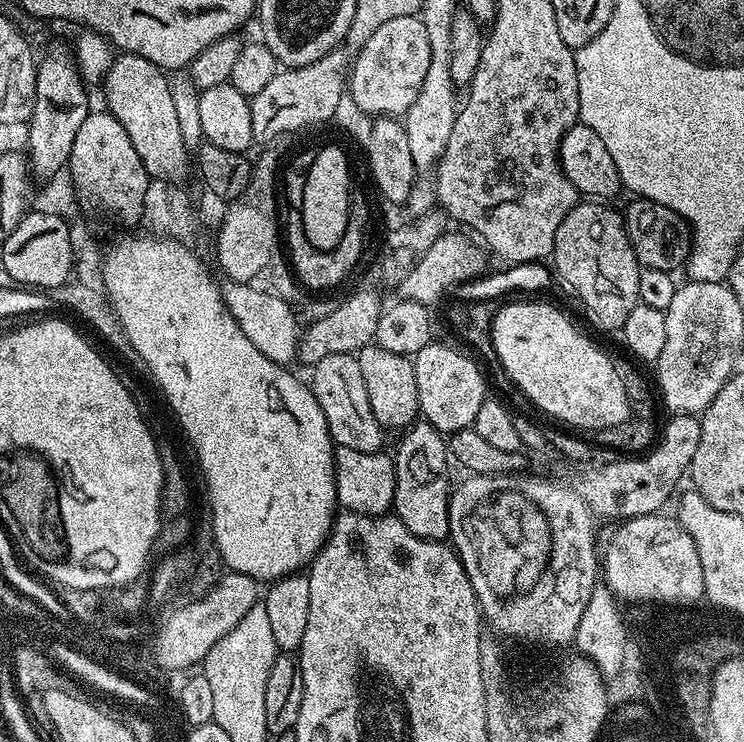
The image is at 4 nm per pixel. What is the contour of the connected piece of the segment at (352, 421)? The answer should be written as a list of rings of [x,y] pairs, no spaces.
[[[350,353],[328,354],[317,364],[311,365],[312,380],[310,387],[322,414],[328,423],[328,432],[333,441],[341,448],[379,452],[380,444],[386,436],[385,429],[380,427],[374,410],[370,408],[370,397],[366,394],[366,382],[362,378],[362,366],[359,359]]]

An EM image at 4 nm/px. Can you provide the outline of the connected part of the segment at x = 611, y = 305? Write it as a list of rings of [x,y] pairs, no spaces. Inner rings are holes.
[[[578,202],[562,218],[562,226],[558,226],[558,234],[554,238],[554,246],[550,257],[554,265],[555,275],[580,299],[585,308],[584,316],[600,332],[619,333],[624,327],[630,310],[640,303],[638,294],[638,274],[641,266],[636,260],[634,250],[630,246],[630,238],[624,229],[624,218],[619,211],[607,208],[604,202]]]

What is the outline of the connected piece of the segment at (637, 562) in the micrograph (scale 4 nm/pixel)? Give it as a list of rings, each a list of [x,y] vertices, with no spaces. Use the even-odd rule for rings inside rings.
[[[653,514],[650,516],[635,516],[632,520],[625,520],[619,525],[620,528],[612,536],[612,541],[608,544],[608,549],[602,552],[602,580],[609,591],[619,600],[636,600],[636,601],[681,601],[686,606],[692,606],[695,600],[703,601],[704,595],[704,579],[702,578],[702,566],[698,562],[698,550],[694,546],[694,542],[690,538],[690,534],[686,534],[679,527],[664,524],[663,515]]]

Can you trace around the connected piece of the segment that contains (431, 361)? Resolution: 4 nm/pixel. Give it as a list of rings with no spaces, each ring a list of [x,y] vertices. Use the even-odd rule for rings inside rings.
[[[433,342],[426,345],[412,360],[414,366],[414,378],[418,386],[418,402],[420,403],[419,415],[425,421],[432,424],[441,434],[451,434],[461,432],[464,428],[475,425],[478,418],[478,409],[482,407],[482,402],[489,395],[488,388],[484,385],[484,372],[467,356],[467,351],[459,352],[456,348],[451,348],[448,344]]]

